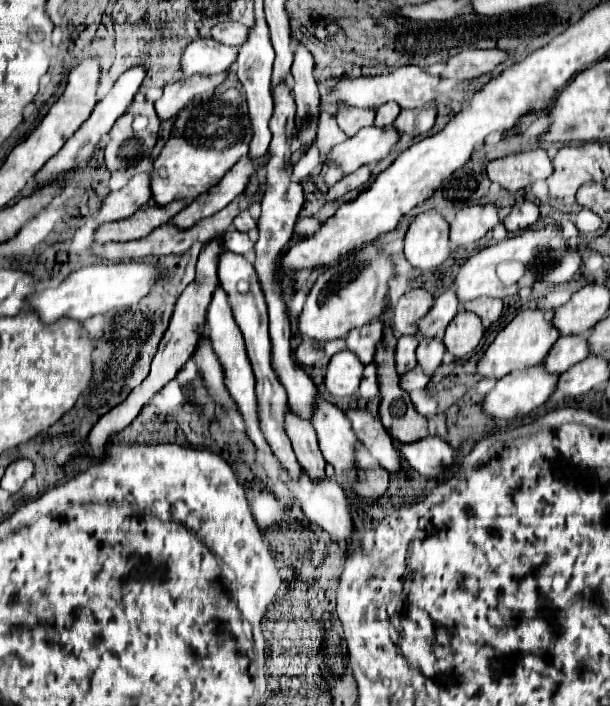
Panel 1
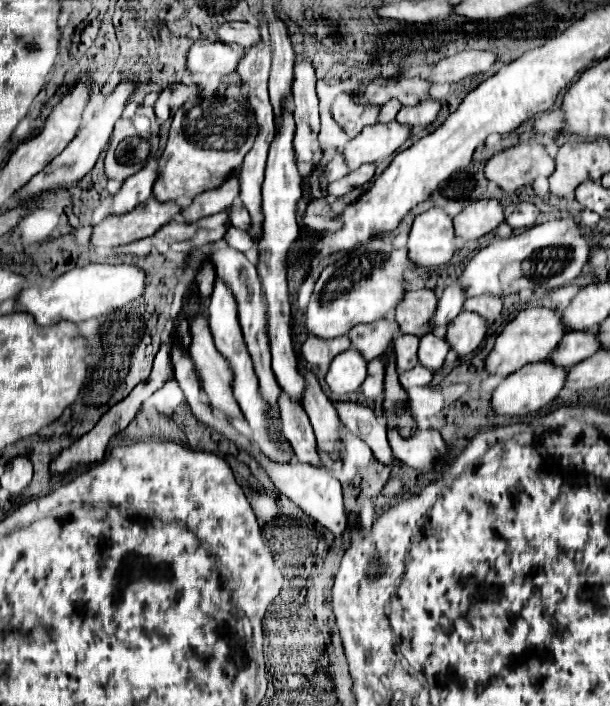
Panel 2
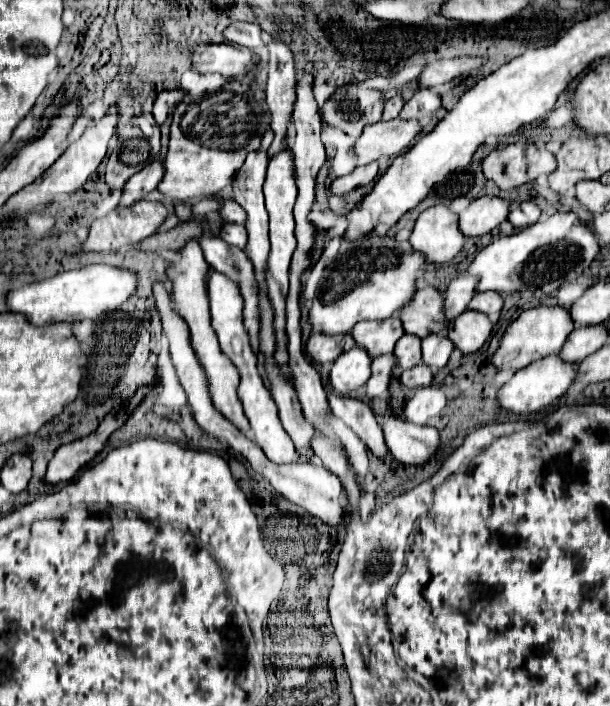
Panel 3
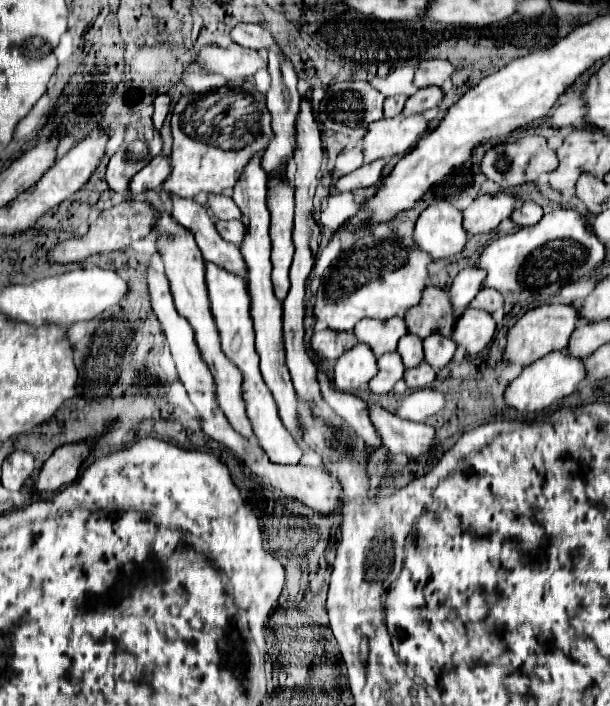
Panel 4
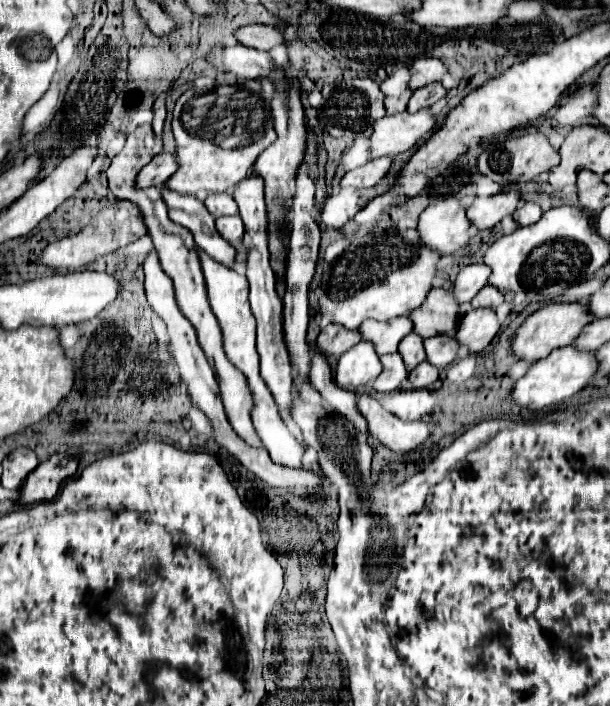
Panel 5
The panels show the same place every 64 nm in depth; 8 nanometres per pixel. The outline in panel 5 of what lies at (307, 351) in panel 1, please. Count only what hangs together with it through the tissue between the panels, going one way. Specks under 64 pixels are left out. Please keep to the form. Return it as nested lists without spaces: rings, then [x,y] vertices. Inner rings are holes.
[[[328,324],[326,328],[320,330],[320,334],[316,338],[316,348],[324,356],[338,358],[340,354],[344,354],[348,348],[352,348],[358,342],[360,342],[360,332],[356,332],[356,330],[348,332],[346,328],[340,328],[336,324]]]

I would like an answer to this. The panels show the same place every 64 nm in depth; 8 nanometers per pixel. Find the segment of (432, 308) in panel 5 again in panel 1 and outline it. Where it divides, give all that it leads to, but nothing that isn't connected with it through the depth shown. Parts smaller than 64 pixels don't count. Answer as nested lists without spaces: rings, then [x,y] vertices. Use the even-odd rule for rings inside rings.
[[[424,288],[406,292],[394,308],[394,330],[400,334],[416,334],[418,320],[424,318],[434,304],[434,298]]]

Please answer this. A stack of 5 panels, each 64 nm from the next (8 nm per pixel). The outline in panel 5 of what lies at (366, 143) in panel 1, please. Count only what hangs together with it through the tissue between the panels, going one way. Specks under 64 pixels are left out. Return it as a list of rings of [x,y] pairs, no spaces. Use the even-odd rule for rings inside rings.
[[[428,110],[414,114],[400,112],[394,116],[384,116],[384,120],[376,120],[370,136],[370,160],[382,156],[394,158],[396,154],[408,152],[434,130],[434,124],[436,120],[428,114]]]

